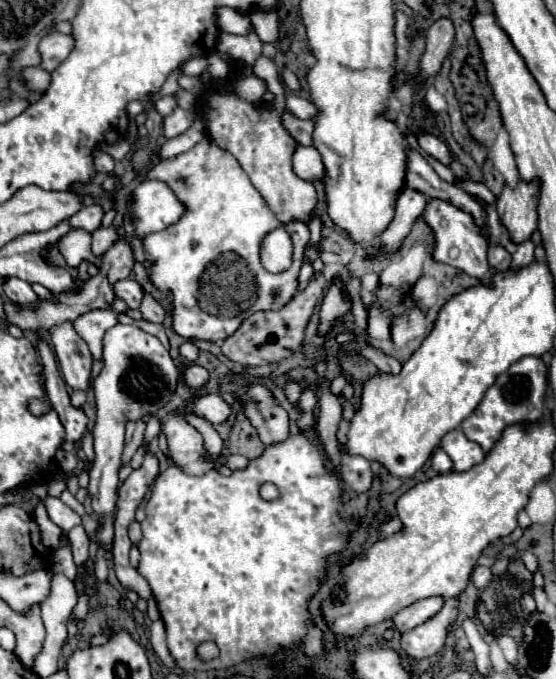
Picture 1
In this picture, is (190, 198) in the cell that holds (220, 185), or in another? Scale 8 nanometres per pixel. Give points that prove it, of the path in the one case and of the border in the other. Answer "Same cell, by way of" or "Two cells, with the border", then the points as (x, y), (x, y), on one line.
Same cell, by way of (205, 191)

